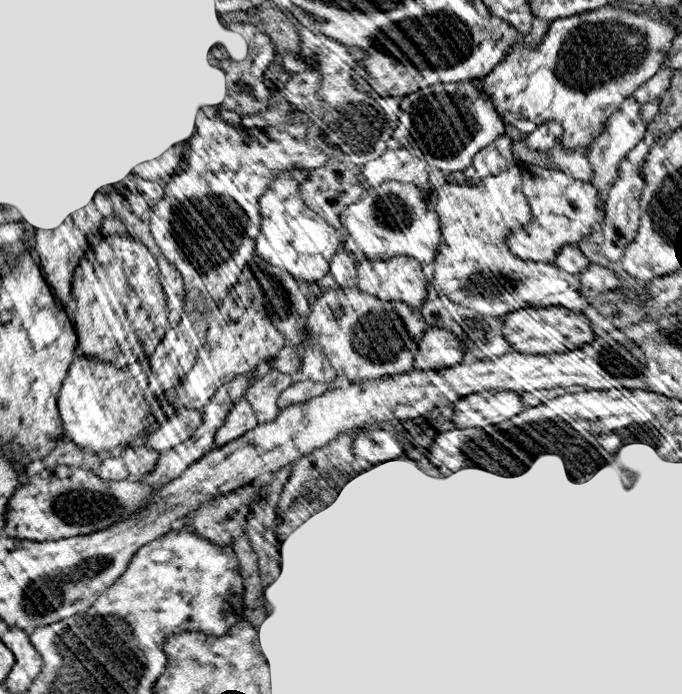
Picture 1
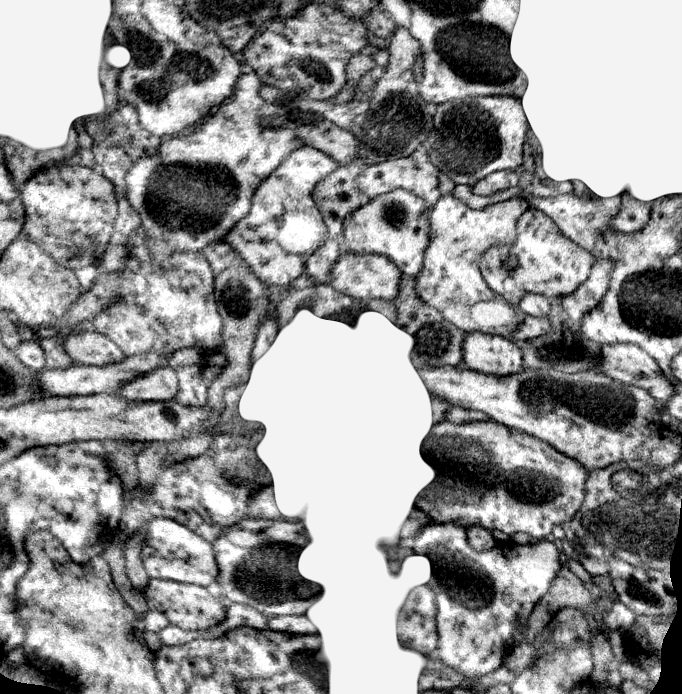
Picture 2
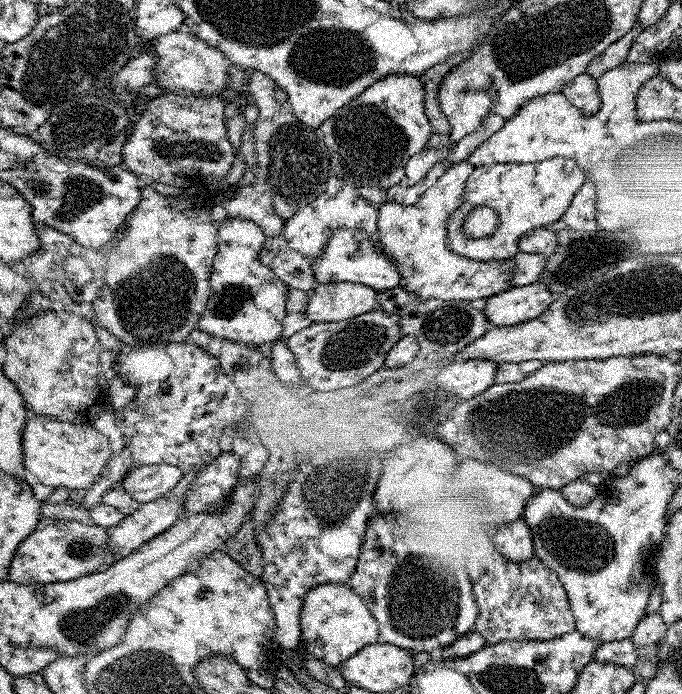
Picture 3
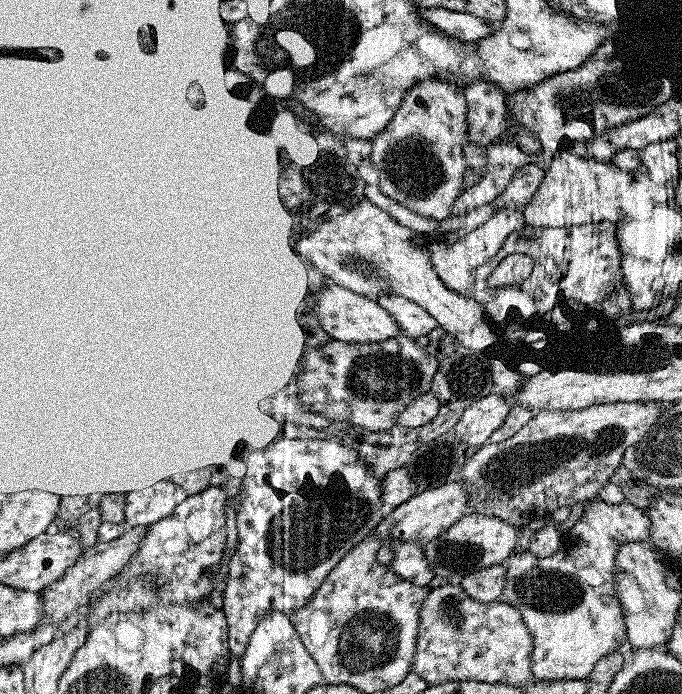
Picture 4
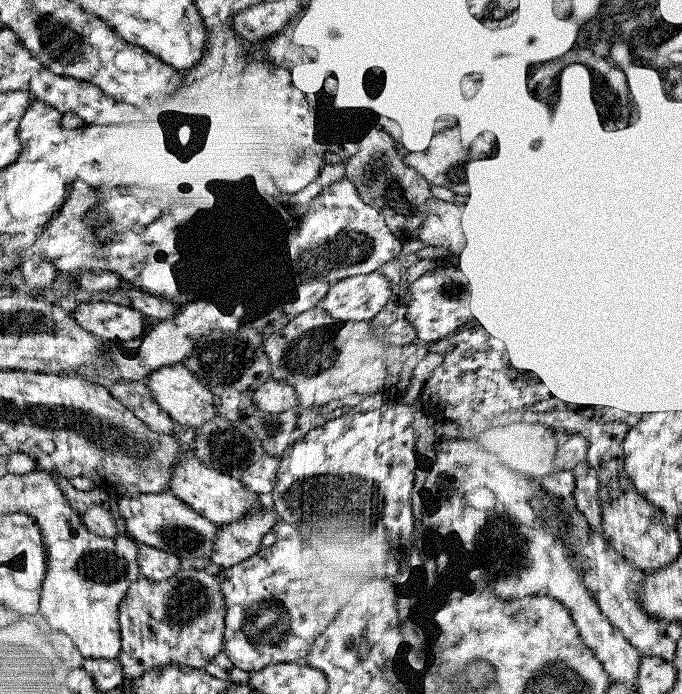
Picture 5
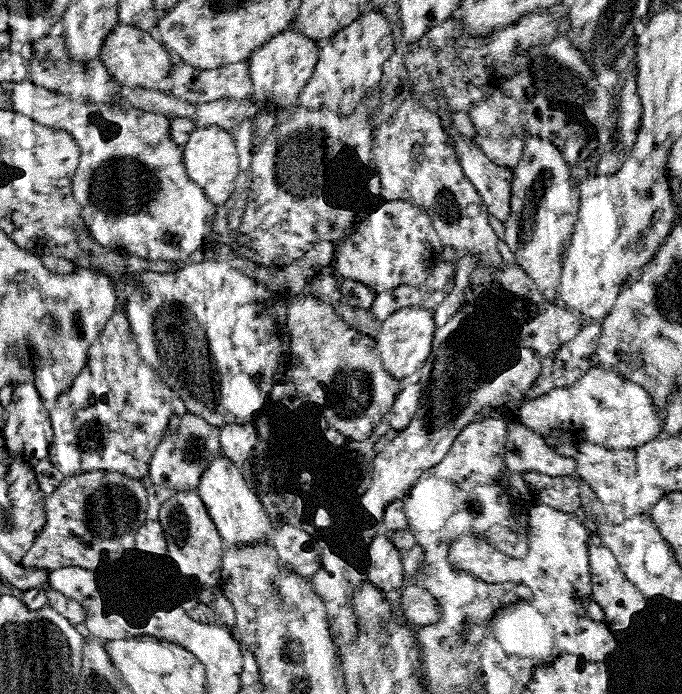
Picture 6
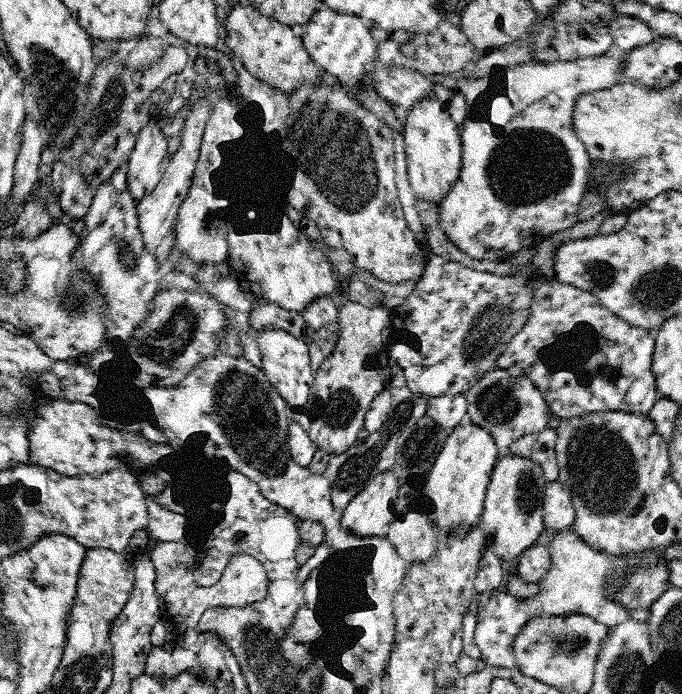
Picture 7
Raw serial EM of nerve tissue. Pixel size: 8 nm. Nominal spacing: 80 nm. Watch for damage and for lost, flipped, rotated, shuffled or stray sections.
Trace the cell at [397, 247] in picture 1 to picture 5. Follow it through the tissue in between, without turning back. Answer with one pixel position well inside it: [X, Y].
[309, 294]

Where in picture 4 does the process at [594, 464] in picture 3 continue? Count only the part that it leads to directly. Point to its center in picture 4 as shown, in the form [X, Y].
[550, 459]

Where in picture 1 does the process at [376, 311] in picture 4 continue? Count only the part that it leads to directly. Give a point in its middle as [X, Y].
[404, 278]

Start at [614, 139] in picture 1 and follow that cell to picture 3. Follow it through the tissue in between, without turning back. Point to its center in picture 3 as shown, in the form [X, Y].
[583, 91]

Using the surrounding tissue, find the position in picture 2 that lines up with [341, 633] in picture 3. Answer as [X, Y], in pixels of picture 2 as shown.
[175, 563]

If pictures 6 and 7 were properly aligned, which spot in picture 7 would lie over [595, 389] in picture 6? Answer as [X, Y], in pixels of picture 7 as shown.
[89, 420]

